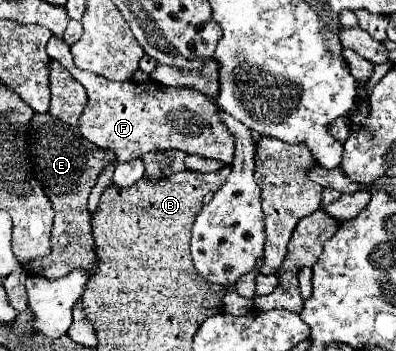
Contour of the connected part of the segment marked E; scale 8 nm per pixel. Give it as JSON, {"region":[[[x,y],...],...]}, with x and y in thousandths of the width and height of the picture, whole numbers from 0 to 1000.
{"region":[[[86,322],[71,379],[71,430],[86,476],[86,499],[106,538],[116,544],[131,590],[136,590],[136,641],[131,641],[131,709],[126,726],[106,738],[81,738],[61,766],[76,783],[101,783],[116,795],[146,795],[192,761],[232,761],[237,755],[237,675],[227,652],[227,601],[217,590],[227,538],[237,533],[258,481],[293,453],[283,430],[247,425],[222,396],[207,390],[192,356],[157,350],[136,339],[126,322]]]}

